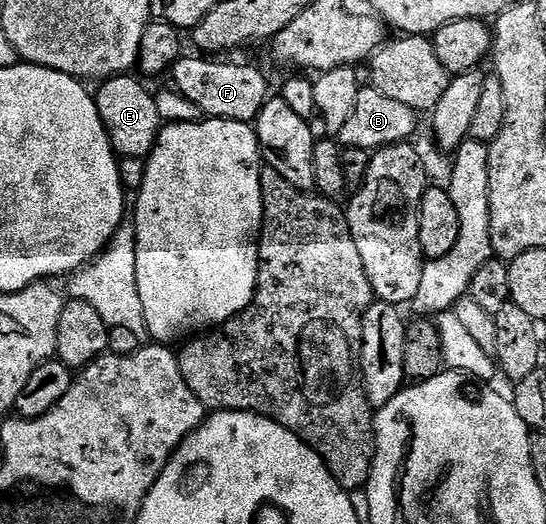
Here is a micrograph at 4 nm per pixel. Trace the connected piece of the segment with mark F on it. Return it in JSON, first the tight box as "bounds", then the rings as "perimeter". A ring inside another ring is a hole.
{"bounds":[171,56,267,123],"perimeter":[[[183,56],[173,66],[171,79],[176,91],[197,106],[202,115],[256,123],[267,101],[264,72],[253,66],[240,66],[237,62],[217,62],[221,60],[209,56],[196,57]]]}

